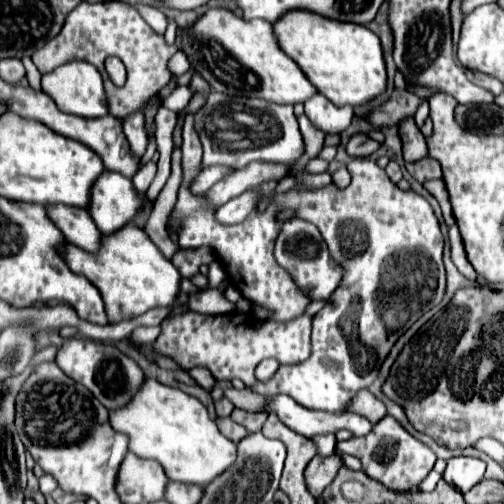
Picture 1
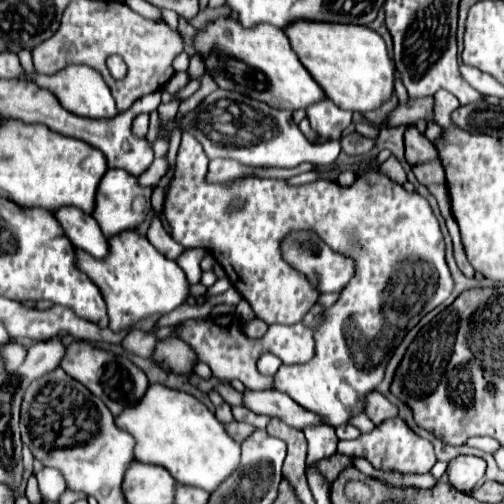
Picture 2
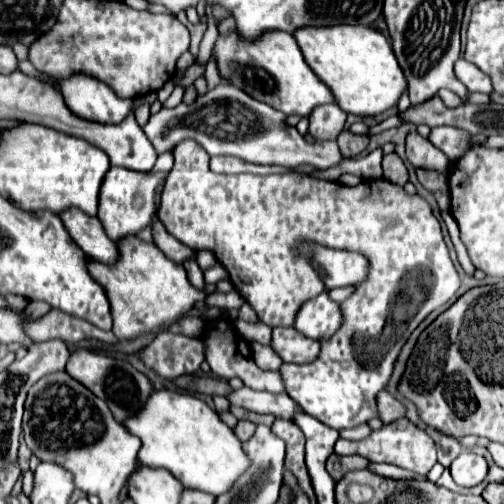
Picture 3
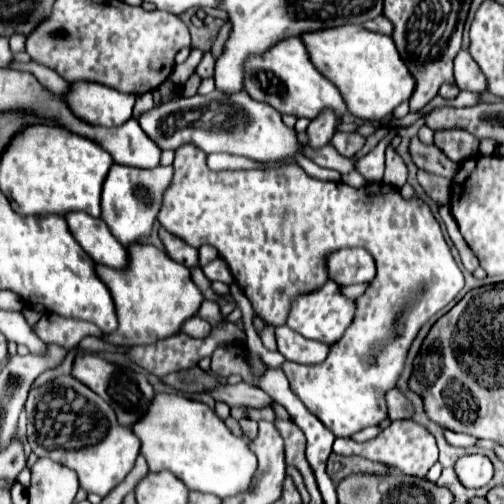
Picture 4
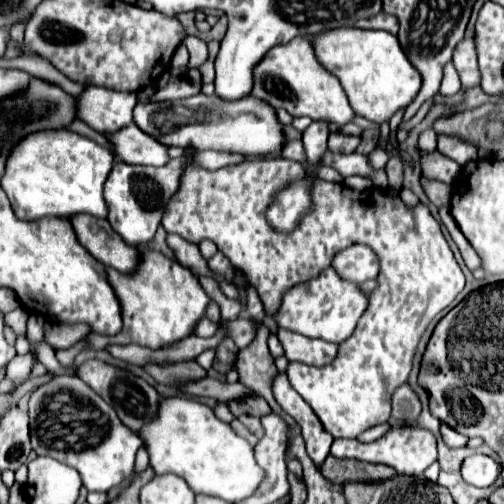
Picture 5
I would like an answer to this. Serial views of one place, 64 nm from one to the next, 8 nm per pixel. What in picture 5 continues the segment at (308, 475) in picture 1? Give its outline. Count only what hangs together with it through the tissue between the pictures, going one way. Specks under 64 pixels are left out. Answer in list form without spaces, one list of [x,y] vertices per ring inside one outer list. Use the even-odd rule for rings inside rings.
[[[332,454],[320,466],[320,472],[334,484],[342,484],[346,480],[386,480],[396,474],[394,468],[384,466],[384,464],[368,464],[360,460],[340,460]]]

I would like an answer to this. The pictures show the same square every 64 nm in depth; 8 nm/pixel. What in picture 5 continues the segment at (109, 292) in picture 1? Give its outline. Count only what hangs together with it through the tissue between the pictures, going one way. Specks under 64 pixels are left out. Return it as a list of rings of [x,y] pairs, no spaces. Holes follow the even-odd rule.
[[[146,250],[142,256],[144,264],[140,264],[140,272],[120,274],[118,270],[108,268],[108,280],[112,280],[116,296],[120,296],[120,308],[124,308],[124,328],[116,336],[100,336],[96,332],[88,334],[94,350],[128,342],[156,350],[194,334],[196,322],[204,316],[210,298],[188,268],[156,250]]]

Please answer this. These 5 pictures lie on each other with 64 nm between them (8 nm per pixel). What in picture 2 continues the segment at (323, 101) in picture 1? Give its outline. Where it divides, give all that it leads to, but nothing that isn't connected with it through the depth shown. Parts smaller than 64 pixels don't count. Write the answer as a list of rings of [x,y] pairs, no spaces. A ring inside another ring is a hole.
[[[324,98],[306,108],[306,118],[320,138],[340,138],[352,122],[352,112],[340,110],[332,100]]]

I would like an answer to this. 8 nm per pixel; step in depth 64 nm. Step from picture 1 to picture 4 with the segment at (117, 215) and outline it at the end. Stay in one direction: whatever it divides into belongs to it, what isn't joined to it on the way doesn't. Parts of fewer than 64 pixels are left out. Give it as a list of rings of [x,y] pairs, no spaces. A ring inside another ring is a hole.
[[[114,164],[106,176],[104,188],[102,188],[102,208],[104,212],[100,218],[112,228],[112,234],[120,244],[128,246],[138,240],[146,240],[152,232],[154,220],[158,216],[158,210],[162,206],[162,196],[164,190],[172,182],[172,166],[168,168],[152,168],[152,170],[140,170],[140,168],[130,168],[130,166],[120,166]]]

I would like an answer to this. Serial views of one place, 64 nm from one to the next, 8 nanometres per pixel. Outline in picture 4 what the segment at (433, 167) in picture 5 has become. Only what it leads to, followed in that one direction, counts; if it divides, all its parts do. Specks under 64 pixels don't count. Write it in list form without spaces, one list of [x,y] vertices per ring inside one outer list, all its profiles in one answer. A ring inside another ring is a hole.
[[[412,138],[410,140],[410,156],[414,160],[414,164],[430,174],[438,174],[444,176],[448,180],[452,180],[452,176],[458,170],[458,164],[454,164],[452,160],[448,160],[444,156],[444,152],[440,152],[436,146],[426,146],[420,142],[420,138]]]

